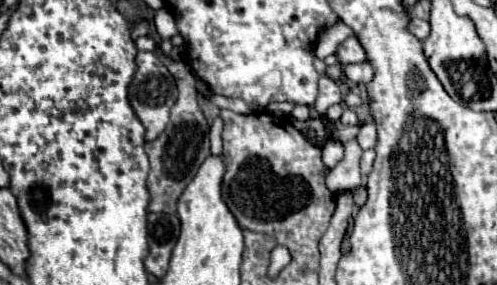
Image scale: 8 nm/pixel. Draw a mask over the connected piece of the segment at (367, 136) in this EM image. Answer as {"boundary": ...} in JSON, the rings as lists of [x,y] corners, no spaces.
{"boundary":[[[374,122],[364,123],[356,137],[363,150],[373,149],[376,145],[377,129]]]}

